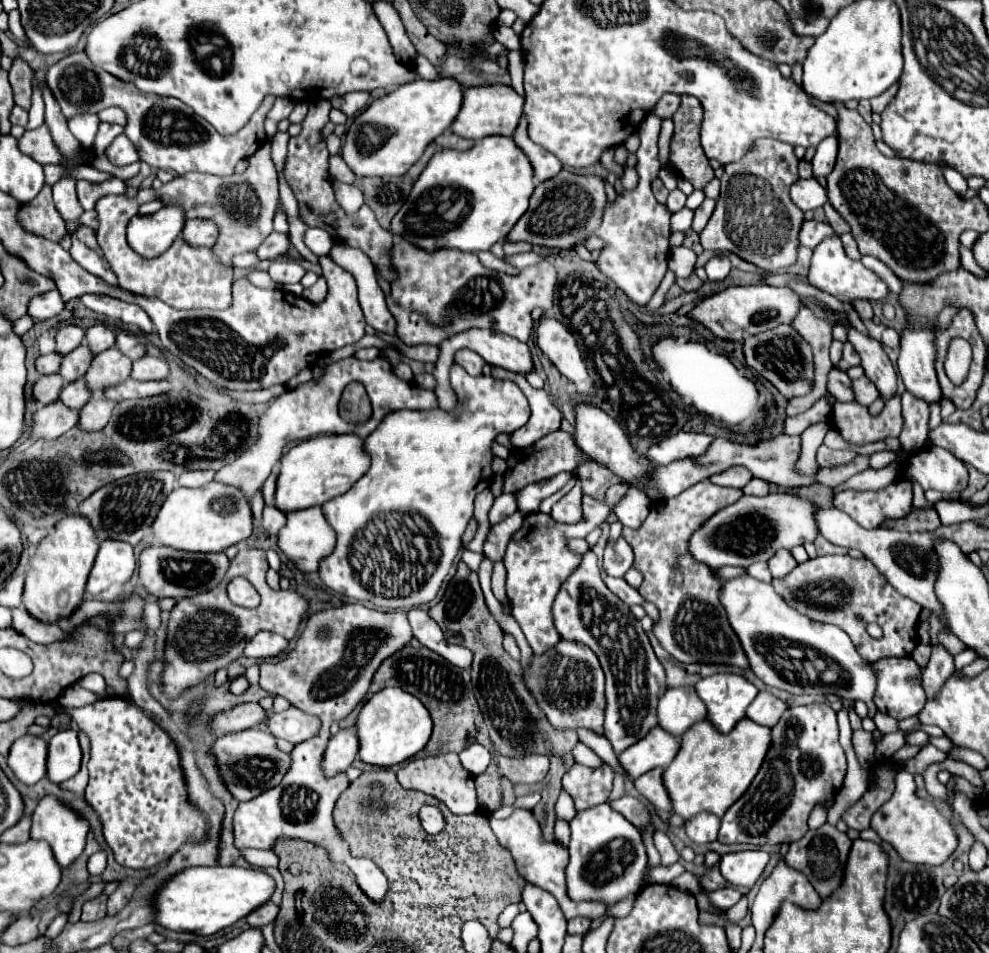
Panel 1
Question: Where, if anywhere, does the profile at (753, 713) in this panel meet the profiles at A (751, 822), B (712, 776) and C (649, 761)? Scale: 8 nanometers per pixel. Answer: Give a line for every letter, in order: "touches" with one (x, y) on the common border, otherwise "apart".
A: touches (780, 716)
B: touches (757, 723)
C: apart

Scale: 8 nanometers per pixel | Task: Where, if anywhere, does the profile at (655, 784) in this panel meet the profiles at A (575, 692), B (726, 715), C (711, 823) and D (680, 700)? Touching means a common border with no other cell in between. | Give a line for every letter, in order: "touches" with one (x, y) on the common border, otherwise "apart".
A: apart
B: apart
C: apart
D: apart

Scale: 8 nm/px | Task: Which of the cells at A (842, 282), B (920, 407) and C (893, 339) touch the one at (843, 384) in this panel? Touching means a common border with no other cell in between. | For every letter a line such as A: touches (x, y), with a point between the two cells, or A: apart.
A: apart
B: apart
C: apart

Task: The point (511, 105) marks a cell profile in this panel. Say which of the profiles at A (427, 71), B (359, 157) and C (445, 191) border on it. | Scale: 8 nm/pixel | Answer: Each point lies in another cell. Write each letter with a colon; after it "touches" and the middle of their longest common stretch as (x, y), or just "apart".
A: apart
B: touches (459, 109)
C: touches (493, 135)

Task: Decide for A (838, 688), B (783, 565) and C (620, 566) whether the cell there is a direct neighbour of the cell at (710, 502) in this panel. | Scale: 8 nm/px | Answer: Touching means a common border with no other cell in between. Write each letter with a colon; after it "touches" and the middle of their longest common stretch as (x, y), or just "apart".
A: touches (732, 627)
B: apart
C: touches (629, 548)

